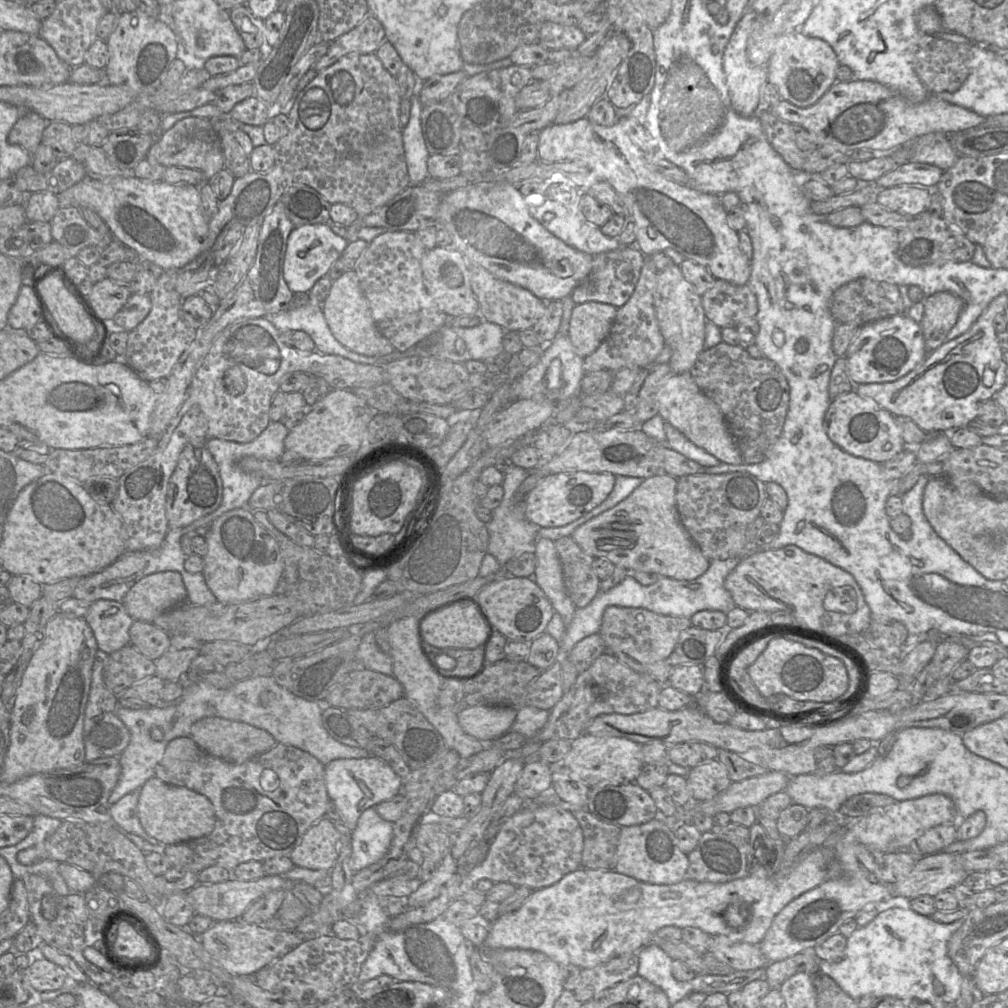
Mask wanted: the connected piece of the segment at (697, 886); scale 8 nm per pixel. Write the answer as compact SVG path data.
M825 847L815 848L808 852L790 871L777 871L774 874L768 873L750 873L746 877L739 878L724 883L698 882L694 880L684 879L675 884L656 885L640 882L629 876L620 874L612 870L591 870L579 868L574 872L565 875L557 883L534 890L531 895L524 901L521 907L509 914L500 915L490 924L487 938L483 944L485 950L495 949L520 949L540 952L559 965L573 965L580 969L593 968L609 960L622 955L639 952L643 947L649 945L654 940L654 933L665 926L676 926L680 929L686 927L699 928L710 936L724 935L736 941L743 941L750 944L760 944L764 939L768 929L770 928L775 916L792 900L799 897L803 893L819 886L827 879L827 860L828 849Z

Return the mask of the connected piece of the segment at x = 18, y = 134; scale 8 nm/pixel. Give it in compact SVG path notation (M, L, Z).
M27 112L13 126L9 133L9 142L21 146L34 156L42 143L43 131L51 122L37 113Z

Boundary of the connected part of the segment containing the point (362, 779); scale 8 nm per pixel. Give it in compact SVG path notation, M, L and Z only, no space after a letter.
M369 755L359 759L335 759L324 769L324 779L331 804L341 821L353 831L363 811L401 793L403 780L382 759Z

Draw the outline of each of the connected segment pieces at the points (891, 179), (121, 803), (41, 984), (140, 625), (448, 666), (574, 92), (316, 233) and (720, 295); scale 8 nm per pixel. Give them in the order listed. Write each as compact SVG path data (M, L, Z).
M919 162L899 165L885 173L873 183L877 189L907 184L922 184L928 188L936 186L943 170L939 167Z
M132 792L110 805L109 812L115 825L125 833L135 834L153 845L160 845L156 839L147 834L137 816L139 794Z
M43 958L34 961L22 971L22 982L30 992L50 992L60 989L68 978L66 972L58 965Z
M134 621L129 628L130 645L148 659L160 658L170 645L171 636L154 623Z
M428 643L425 644L425 652L430 656L434 670L444 678L463 678L474 673L483 665L485 655L481 646L475 649L438 648Z
M621 32L615 33L611 38L604 42L602 47L595 53L595 68L587 77L569 90L568 100L561 106L560 112L555 118L555 124L568 124L587 118L591 108L597 102L606 99L607 91L612 84L620 65L626 59L630 48L630 40Z
M325 224L304 225L290 233L284 259L283 274L289 289L296 296L306 296L314 284L323 278L340 259L348 242L333 233Z
M715 279L713 285L701 295L706 320L719 328L736 327L745 320L755 318L758 306L748 284L735 285Z

